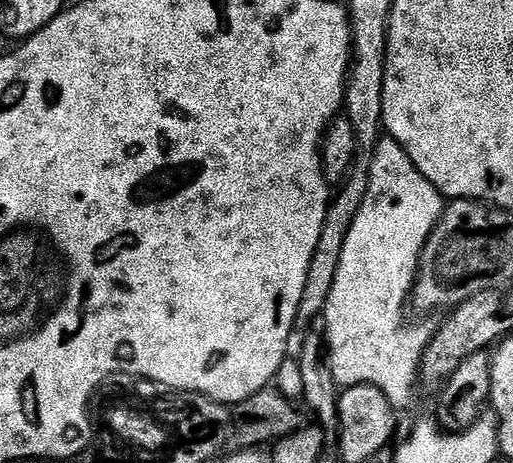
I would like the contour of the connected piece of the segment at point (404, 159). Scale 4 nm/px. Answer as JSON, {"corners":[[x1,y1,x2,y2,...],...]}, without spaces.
{"corners":[[381,137,372,151,366,200,362,200,362,208,358,216,354,216,350,236,346,236,346,248,342,248,342,260,338,260,338,276,334,276,334,288,330,288,330,300,322,315,328,363,337,386,373,386,384,393,394,408,411,404,418,387,420,361,434,330,424,322,404,322,404,306,406,310,410,302,420,254,430,232,440,223,445,205,440,191,426,180,426,176,422,176,422,172,418,172,418,168,414,168,414,160,406,156,403,148,392,138]]}

